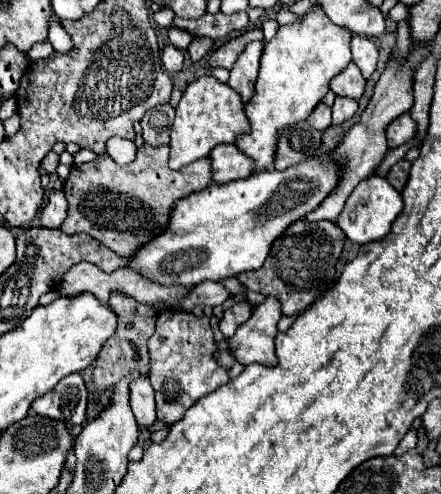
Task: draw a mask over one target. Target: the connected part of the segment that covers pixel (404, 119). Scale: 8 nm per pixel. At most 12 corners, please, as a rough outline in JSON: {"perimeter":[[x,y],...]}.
{"perimeter":[[410,114],[394,118],[386,126],[390,148],[406,144],[416,136]]}

